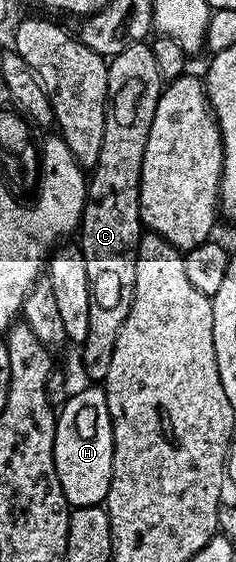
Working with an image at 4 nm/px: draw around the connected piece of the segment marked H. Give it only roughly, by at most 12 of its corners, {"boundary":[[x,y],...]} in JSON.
{"boundary":[[100,385],[70,393],[53,455],[73,508],[102,505],[113,421]]}

